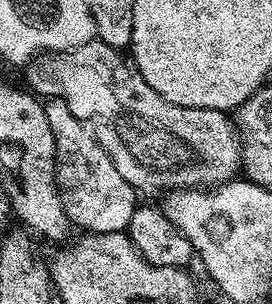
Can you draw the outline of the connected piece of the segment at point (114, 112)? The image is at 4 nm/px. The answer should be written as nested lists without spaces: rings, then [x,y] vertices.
[[[91,41],[71,51],[51,51],[49,53],[36,55],[29,63],[25,64],[24,71],[26,71],[27,81],[30,82],[30,84],[28,84],[29,90],[33,92],[35,96],[63,99],[72,109],[74,116],[88,124],[90,130],[93,131],[96,138],[98,138],[98,144],[105,149],[108,153],[108,157],[112,157],[116,169],[120,169],[120,177],[124,177],[124,181],[128,181],[128,185],[133,187],[135,192],[142,193],[142,191],[147,191],[148,194],[154,195],[157,191],[159,191],[159,193],[177,191],[179,187],[213,189],[220,183],[230,182],[239,174],[242,161],[242,148],[240,146],[240,136],[236,130],[235,124],[232,122],[231,116],[225,111],[181,107],[175,103],[168,102],[164,97],[160,97],[160,93],[156,93],[156,89],[152,89],[152,85],[148,85],[148,81],[144,81],[144,77],[138,72],[137,67],[134,66],[133,62],[131,62],[125,54],[120,53],[119,48],[109,47],[103,43]]]

